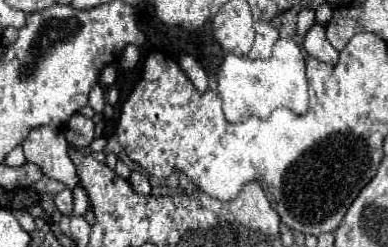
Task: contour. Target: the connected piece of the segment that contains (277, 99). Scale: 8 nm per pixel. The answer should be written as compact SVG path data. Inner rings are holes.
M277 38L273 46L273 54L267 60L251 60L247 54L239 56L221 46L227 58L223 60L217 73L218 94L223 100L223 112L229 122L239 122L245 116L253 114L265 120L275 108L285 106L297 114L307 112L309 96L307 96L307 78L305 78L305 58L299 44L291 38Z

